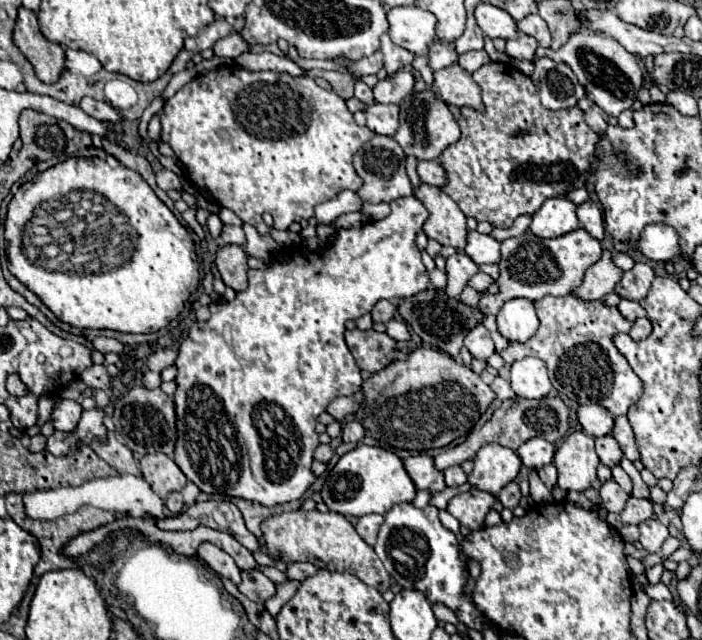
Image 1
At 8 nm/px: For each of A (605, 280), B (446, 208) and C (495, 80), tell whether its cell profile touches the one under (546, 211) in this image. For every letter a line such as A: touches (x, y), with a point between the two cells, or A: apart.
A: apart
B: apart
C: touches (544, 200)

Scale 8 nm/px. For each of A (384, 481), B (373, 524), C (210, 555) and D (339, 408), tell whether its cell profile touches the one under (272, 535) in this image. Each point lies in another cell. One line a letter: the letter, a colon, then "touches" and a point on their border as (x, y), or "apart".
A: touches (340, 513)
B: touches (360, 536)
C: apart
D: apart

